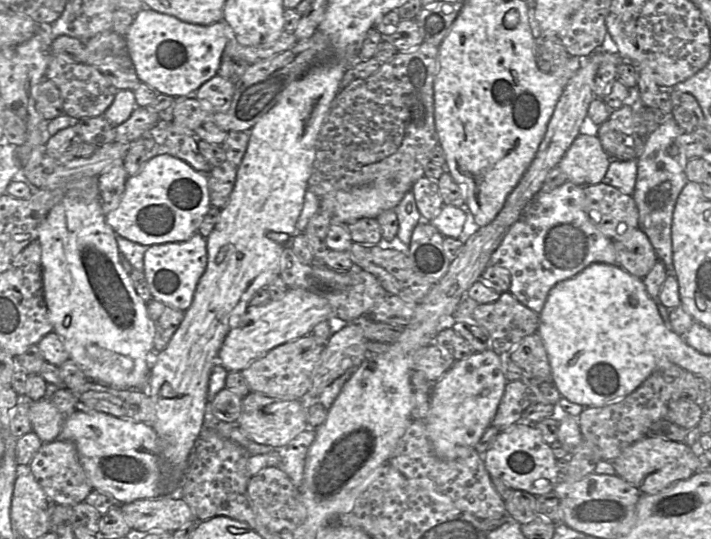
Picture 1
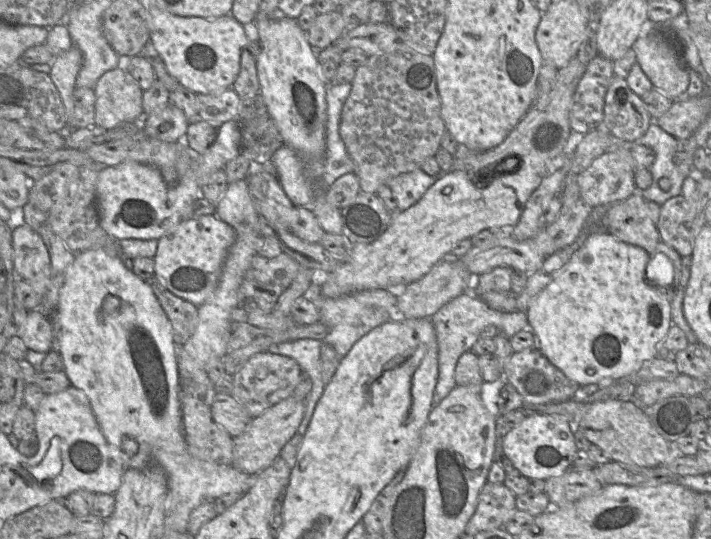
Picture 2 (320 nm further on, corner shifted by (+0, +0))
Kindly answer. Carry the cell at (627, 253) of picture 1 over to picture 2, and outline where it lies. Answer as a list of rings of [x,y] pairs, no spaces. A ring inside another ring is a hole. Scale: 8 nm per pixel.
[[[635,192],[610,206],[602,221],[605,230],[620,241],[638,246],[651,254],[660,241],[657,225],[651,220],[646,200]]]

